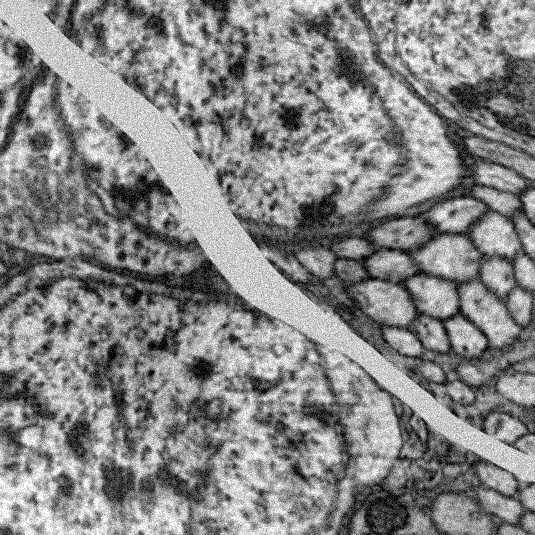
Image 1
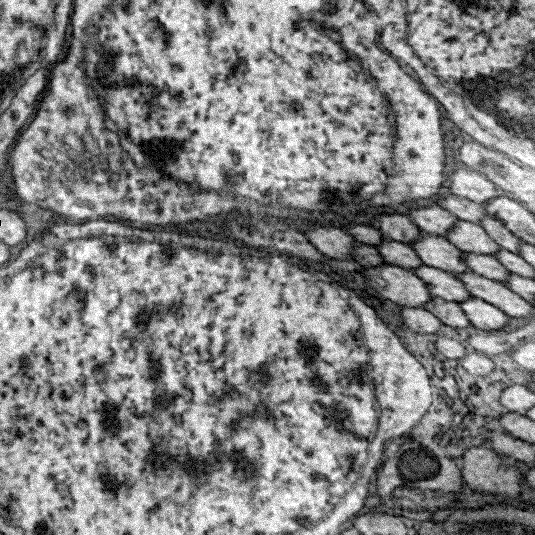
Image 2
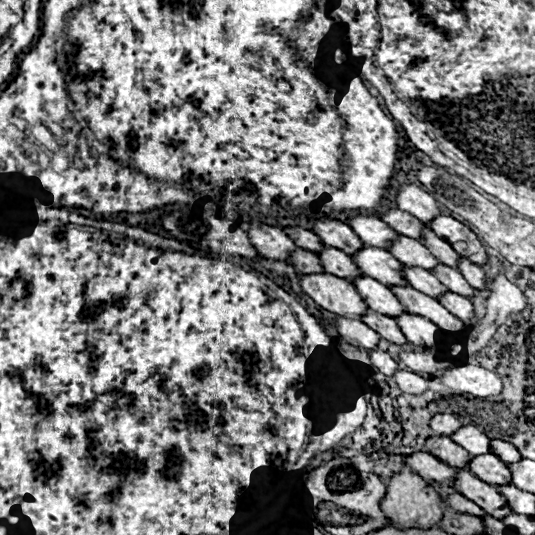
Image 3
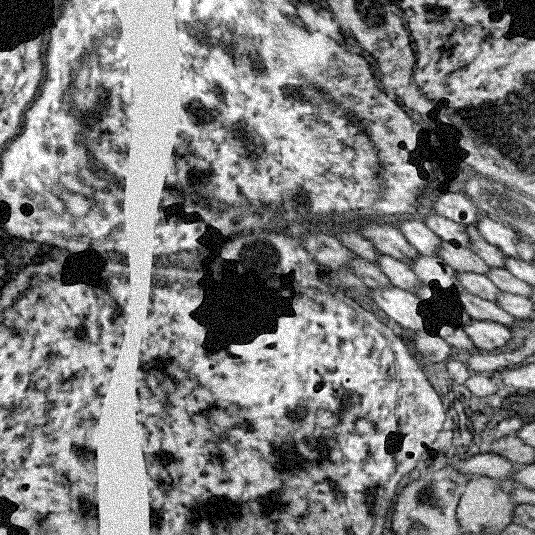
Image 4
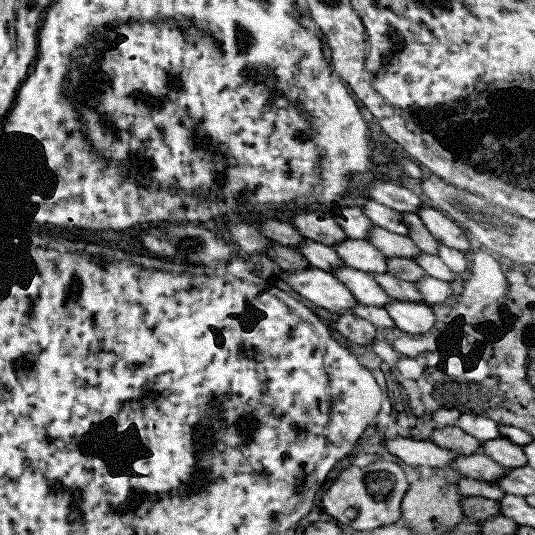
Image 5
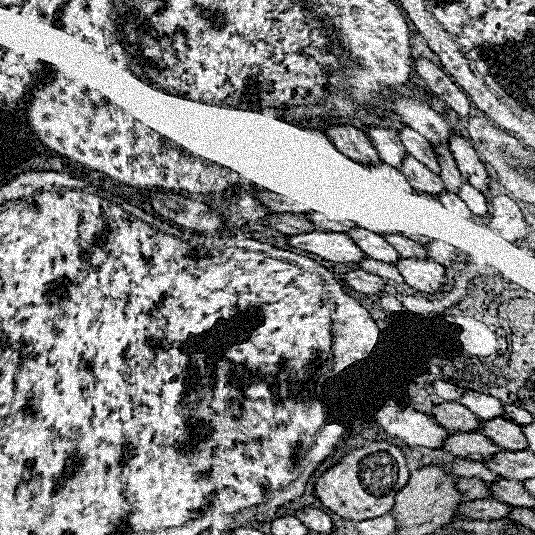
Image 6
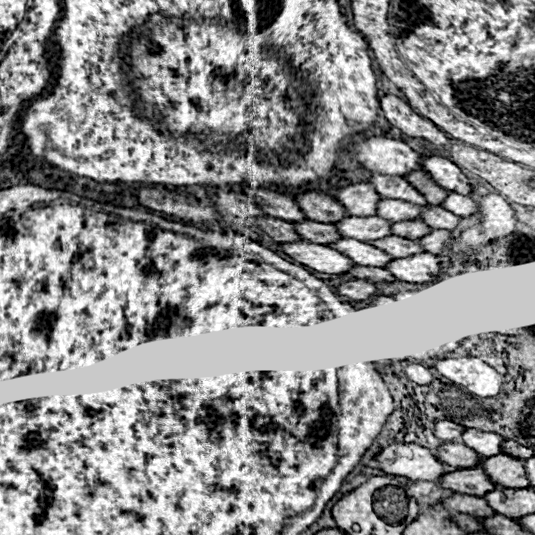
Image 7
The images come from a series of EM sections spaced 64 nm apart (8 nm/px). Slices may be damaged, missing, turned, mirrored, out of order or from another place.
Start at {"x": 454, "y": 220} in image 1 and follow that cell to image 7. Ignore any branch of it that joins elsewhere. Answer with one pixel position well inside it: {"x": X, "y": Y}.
{"x": 361, "y": 201}

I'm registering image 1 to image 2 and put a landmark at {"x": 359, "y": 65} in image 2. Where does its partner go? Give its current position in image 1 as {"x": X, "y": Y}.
{"x": 357, "y": 79}

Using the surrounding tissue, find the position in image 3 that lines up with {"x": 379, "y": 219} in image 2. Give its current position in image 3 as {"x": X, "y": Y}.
{"x": 330, "y": 231}

